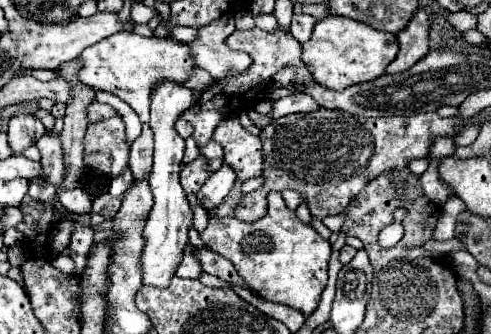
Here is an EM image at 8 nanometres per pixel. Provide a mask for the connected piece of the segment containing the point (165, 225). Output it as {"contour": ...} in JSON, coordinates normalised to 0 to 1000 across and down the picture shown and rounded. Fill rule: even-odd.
{"contour":[[[330,246],[318,257],[310,281],[310,335],[305,335],[305,383],[314,395],[314,503],[305,521],[305,563],[314,581],[314,617],[297,659],[293,683],[293,749],[289,749],[289,850],[314,862],[338,862],[346,832],[358,820],[358,802],[371,784],[375,743],[383,731],[383,689],[391,683],[395,635],[375,587],[363,521],[375,467],[375,419],[358,395],[358,359],[367,341],[395,311],[395,275],[379,257],[363,257],[354,246]]]}

